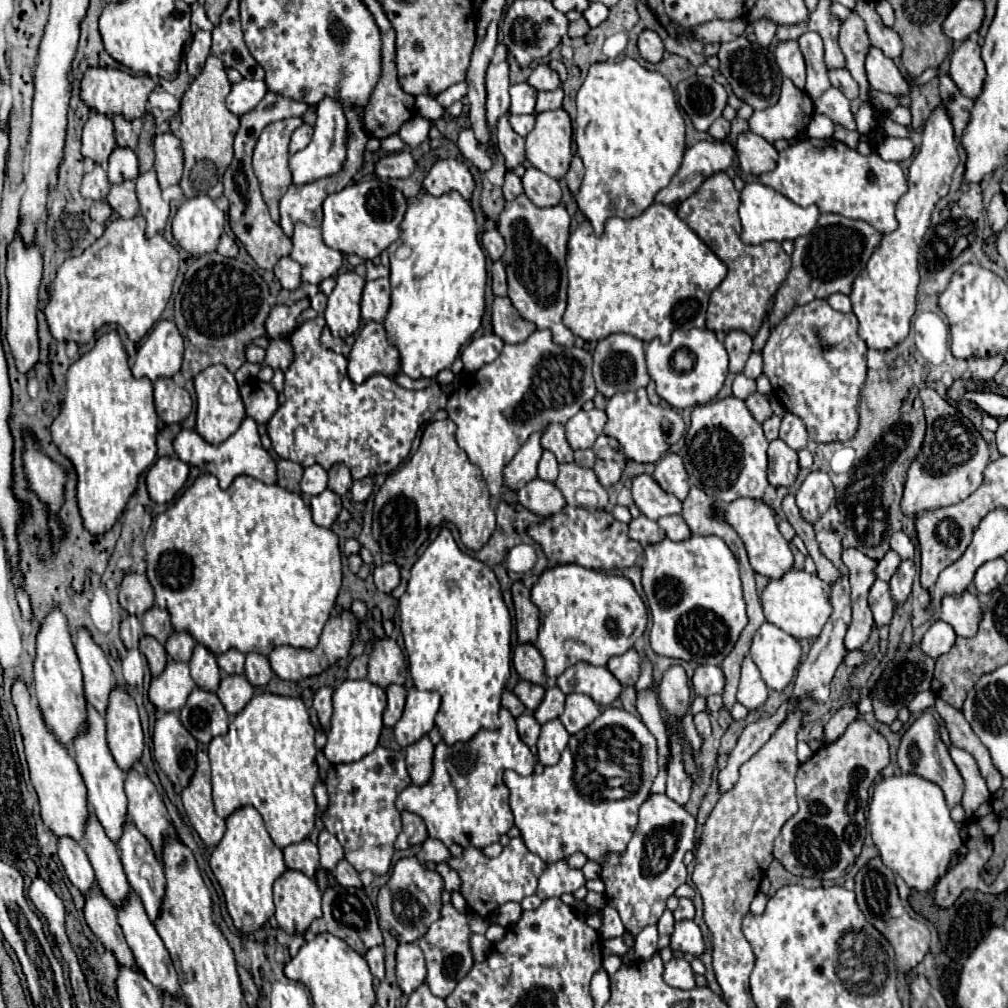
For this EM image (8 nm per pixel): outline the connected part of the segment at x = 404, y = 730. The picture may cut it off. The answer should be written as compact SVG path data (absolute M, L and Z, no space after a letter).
M415 687L409 689L403 717L395 725L395 739L401 749L417 743L435 727L439 703L441 695L437 695L435 691L419 691Z

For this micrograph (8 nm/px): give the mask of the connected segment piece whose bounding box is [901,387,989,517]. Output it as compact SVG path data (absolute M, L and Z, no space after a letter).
M925 387L919 395L925 407L927 433L921 451L915 455L907 471L901 499L901 511L907 517L915 517L923 509L939 509L963 501L983 483L983 471L989 463L989 447L985 439L959 409L939 397L935 389Z

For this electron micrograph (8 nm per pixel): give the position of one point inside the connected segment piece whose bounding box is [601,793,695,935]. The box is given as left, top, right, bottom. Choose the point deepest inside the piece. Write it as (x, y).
(638, 883)

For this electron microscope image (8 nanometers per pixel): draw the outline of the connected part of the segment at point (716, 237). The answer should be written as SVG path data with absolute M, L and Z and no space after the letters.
M719 171L703 181L703 185L683 199L677 207L677 215L699 235L699 239L727 265L727 277L713 291L707 309L707 327L711 331L741 329L755 337L761 321L771 309L771 297L785 281L791 267L791 257L783 251L781 243L765 241L761 245L745 245L739 239L741 223L737 215L739 191L735 191L731 177Z

